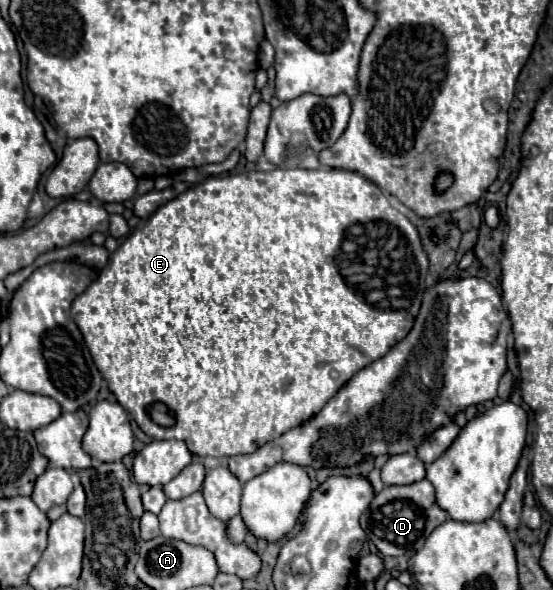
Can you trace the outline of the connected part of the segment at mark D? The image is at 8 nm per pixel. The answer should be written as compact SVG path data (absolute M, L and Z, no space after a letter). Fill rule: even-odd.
M422 479L410 485L386 485L360 517L360 525L382 555L412 555L422 549L426 537L446 519L448 513L438 507L434 487L428 479Z

